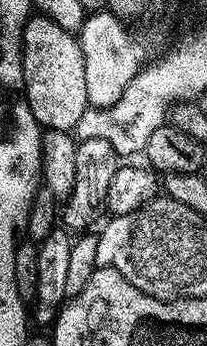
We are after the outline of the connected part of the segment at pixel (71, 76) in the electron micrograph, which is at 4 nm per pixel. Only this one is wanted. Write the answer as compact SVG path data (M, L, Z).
M31 16L22 29L22 67L26 102L39 126L47 130L73 131L80 116L84 116L90 106L81 41L60 28L60 24L41 16Z

